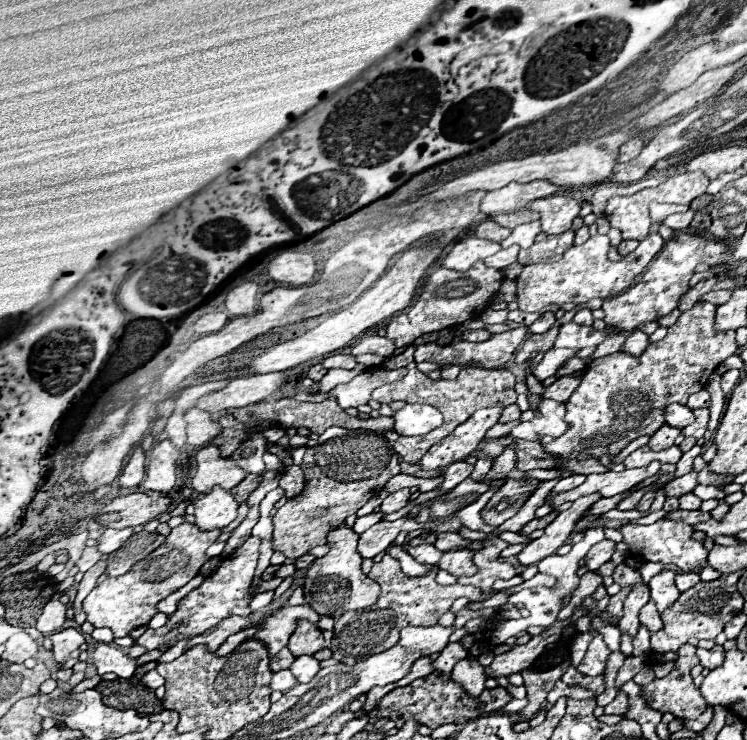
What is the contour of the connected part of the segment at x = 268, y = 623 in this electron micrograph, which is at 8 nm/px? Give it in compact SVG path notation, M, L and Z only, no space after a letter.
M303 604L303 606L283 606L275 612L271 612L269 616L265 616L265 620L261 622L261 626L265 626L261 632L257 632L257 638L263 640L271 652L271 656L275 656L279 650L283 650L289 642L289 636L295 630L295 620L299 618L307 618L317 622L319 614Z

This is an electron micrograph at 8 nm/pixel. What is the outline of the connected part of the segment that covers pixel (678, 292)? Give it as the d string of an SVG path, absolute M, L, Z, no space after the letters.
M677 232L669 242L665 242L663 250L655 256L655 260L651 260L651 264L647 266L647 270L641 274L639 282L633 284L627 292L607 298L603 302L603 310L605 310L605 324L617 330L635 330L637 326L645 324L645 322L655 322L661 316L669 314L671 310L677 308L677 302L689 288L689 278L695 272L695 266L707 262L709 266L717 266L717 264L729 264L731 262L731 252L729 246L717 240L707 240L703 236L695 236L695 234L685 234L685 232Z

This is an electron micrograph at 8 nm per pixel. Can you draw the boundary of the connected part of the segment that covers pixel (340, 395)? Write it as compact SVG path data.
M369 368L355 376L347 384L339 384L331 390L331 394L337 398L337 404L341 408L357 408L361 404L367 404L371 398L371 392L391 380L397 380L397 376L385 368Z

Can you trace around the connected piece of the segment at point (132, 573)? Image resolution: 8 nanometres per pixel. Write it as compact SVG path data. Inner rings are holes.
M183 522L181 526L173 528L167 536L165 544L159 546L155 552L151 552L145 560L137 562L127 574L123 576L107 576L103 582L99 582L91 594L83 600L83 610L87 614L87 622L91 622L95 628L111 628L113 634L127 636L133 628L145 626L159 610L157 604L185 586L191 578L199 574L199 568L209 560L207 548L221 536L221 530L199 530L195 524Z

